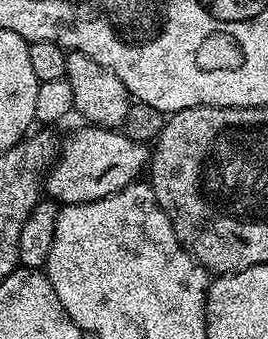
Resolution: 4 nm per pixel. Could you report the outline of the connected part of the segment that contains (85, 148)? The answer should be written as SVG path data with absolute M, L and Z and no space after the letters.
M91 125L81 126L81 131L76 131L72 135L72 140L68 144L59 148L56 162L46 176L46 191L51 198L61 205L70 203L89 203L98 201L102 197L110 197L122 189L129 187L131 183L137 182L140 175L145 174L150 163L150 151L145 144L130 141L123 130L111 127L93 127Z

